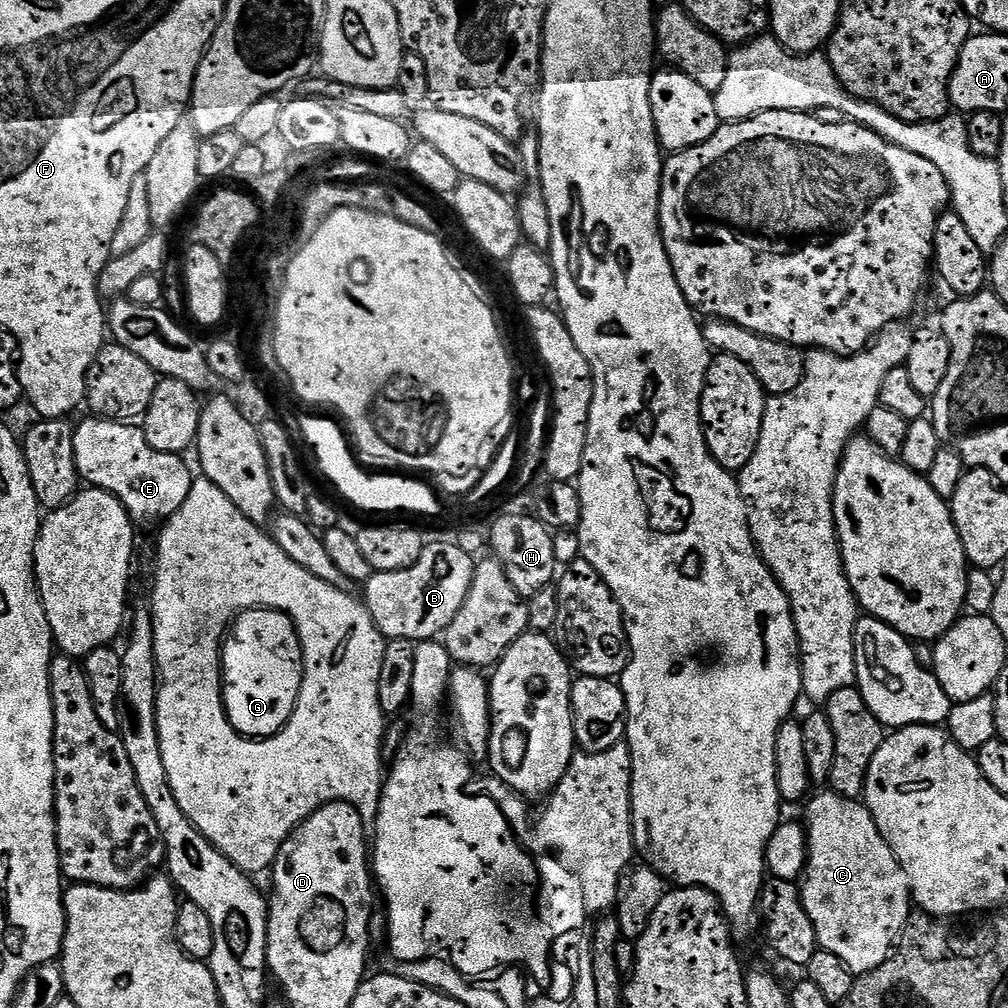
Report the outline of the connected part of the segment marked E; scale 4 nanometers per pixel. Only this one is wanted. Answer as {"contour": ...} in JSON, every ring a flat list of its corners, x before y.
{"contour":[[89,416,73,429,75,466,80,479,89,487,102,489,111,496,118,498,135,525,146,524,158,519,162,522,173,516,181,508,186,497,193,488,196,479,186,464,181,453,156,451,146,441,145,432,141,425,110,420,104,417]]}

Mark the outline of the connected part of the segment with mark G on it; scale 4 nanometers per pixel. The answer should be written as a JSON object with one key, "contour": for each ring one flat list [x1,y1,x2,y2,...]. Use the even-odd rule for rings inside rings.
{"contour":[[252,608,237,615,230,625,230,635,222,644,222,687,228,723,239,735,245,738,277,736,292,716,303,677,302,646,296,627,287,614,275,612,273,608]]}

